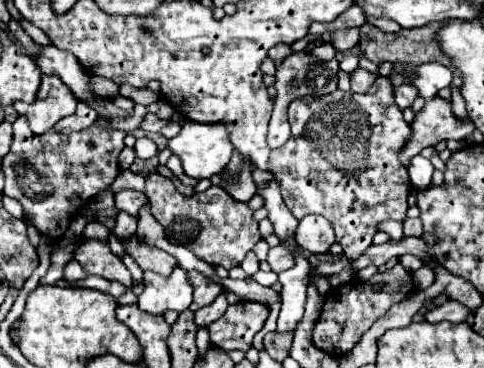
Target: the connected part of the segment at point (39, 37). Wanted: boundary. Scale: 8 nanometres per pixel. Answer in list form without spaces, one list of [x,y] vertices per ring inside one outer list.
[[[21,19],[19,23],[21,23],[21,27],[29,33],[29,37],[31,37],[35,43],[51,43],[51,41],[47,39],[47,35],[45,35],[43,31],[39,31],[39,29],[37,29],[33,23],[29,23],[27,19]]]

